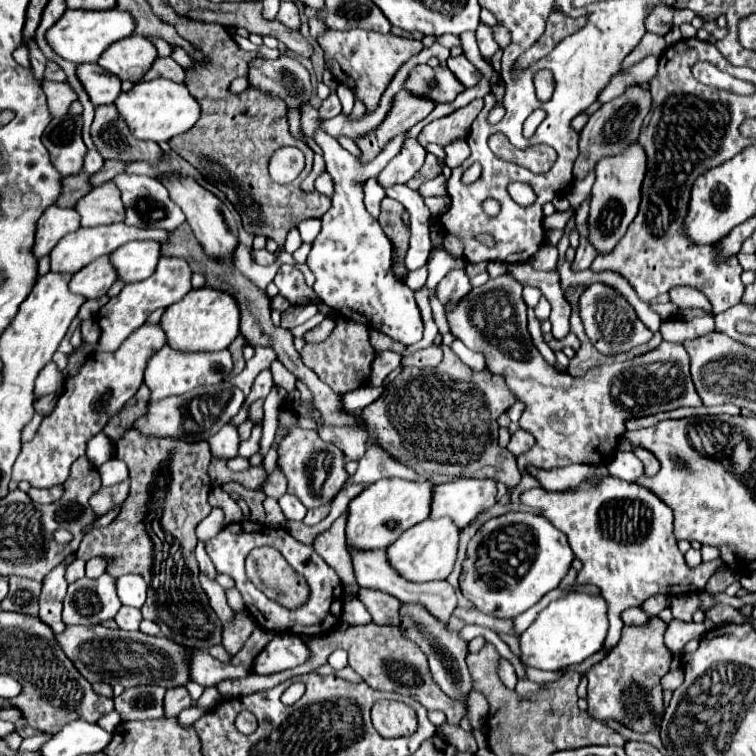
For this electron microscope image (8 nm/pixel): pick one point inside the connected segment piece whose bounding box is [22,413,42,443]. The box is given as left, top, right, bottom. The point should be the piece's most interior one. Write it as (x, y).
(30, 430)

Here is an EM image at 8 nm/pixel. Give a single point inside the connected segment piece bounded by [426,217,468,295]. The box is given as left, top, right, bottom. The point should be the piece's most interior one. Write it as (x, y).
(440, 262)

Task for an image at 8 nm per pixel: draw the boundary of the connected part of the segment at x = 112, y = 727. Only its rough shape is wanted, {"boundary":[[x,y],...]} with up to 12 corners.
{"boundary":[[116,710],[103,715],[97,723],[109,733],[114,733],[121,723]]}

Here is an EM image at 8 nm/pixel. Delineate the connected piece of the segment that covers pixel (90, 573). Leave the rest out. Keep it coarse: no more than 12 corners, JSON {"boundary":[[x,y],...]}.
{"boundary":[[92,557],[86,561],[86,577],[100,577],[112,559]]}

